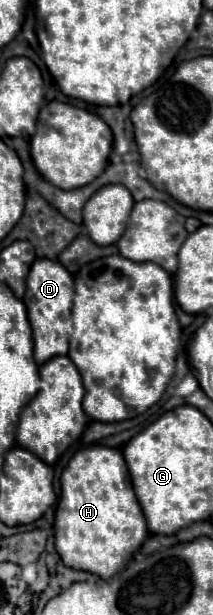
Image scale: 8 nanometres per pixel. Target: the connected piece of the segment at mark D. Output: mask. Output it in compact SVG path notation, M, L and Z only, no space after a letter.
M37 259L27 277L27 291L23 303L33 329L33 357L41 365L51 357L69 357L69 337L73 333L73 297L75 278L59 261Z

